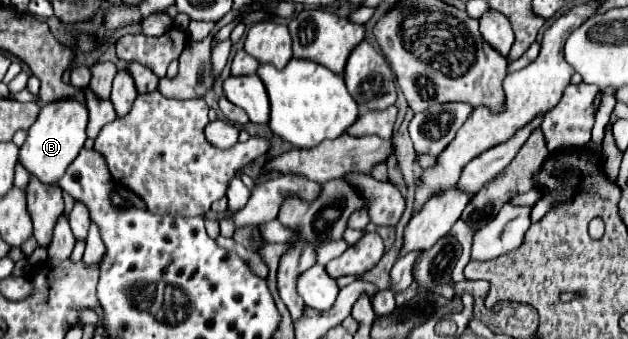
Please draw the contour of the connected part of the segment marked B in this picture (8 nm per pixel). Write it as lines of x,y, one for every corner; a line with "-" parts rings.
63,98
45,104
37,116
37,122
29,128
25,144
21,146
21,164
27,168
29,174
39,178
41,182
57,184
57,180
63,176
63,170
73,162
73,158
79,154
87,140
87,122
89,110
83,102
75,98

